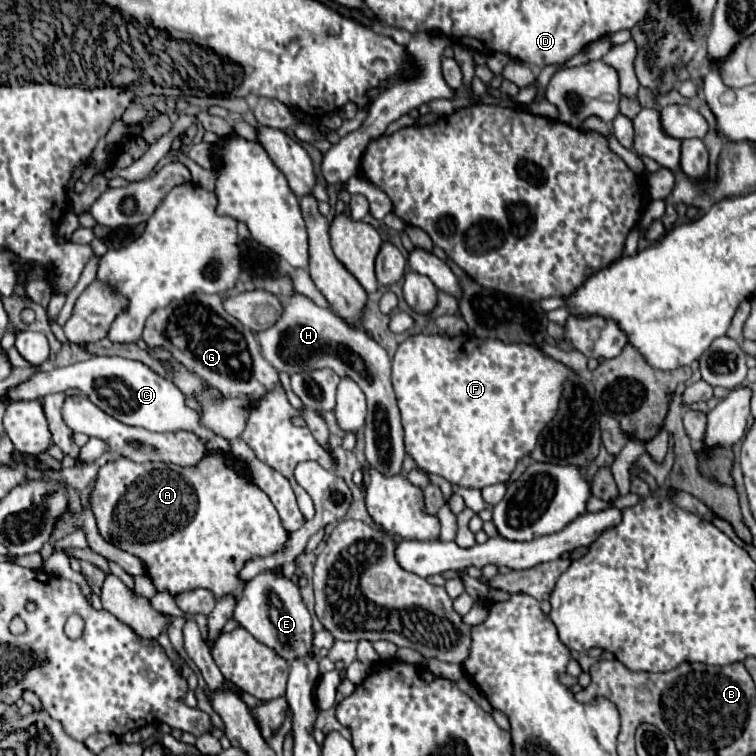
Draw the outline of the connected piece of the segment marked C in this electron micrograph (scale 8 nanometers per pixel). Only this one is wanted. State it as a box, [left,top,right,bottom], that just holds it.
[9,356,231,454]

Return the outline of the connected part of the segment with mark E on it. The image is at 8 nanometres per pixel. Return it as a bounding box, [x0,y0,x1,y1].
[235,570,313,660]

